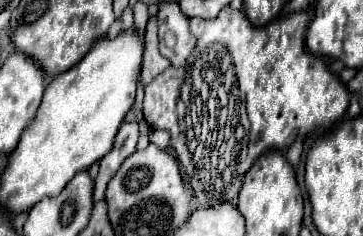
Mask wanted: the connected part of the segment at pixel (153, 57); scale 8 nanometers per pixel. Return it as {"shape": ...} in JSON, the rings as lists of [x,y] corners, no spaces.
{"shape":[[[149,19],[147,33],[145,33],[145,51],[143,51],[143,67],[141,67],[141,81],[143,85],[151,83],[155,75],[167,69],[171,63],[159,53],[157,49],[157,19]]]}

